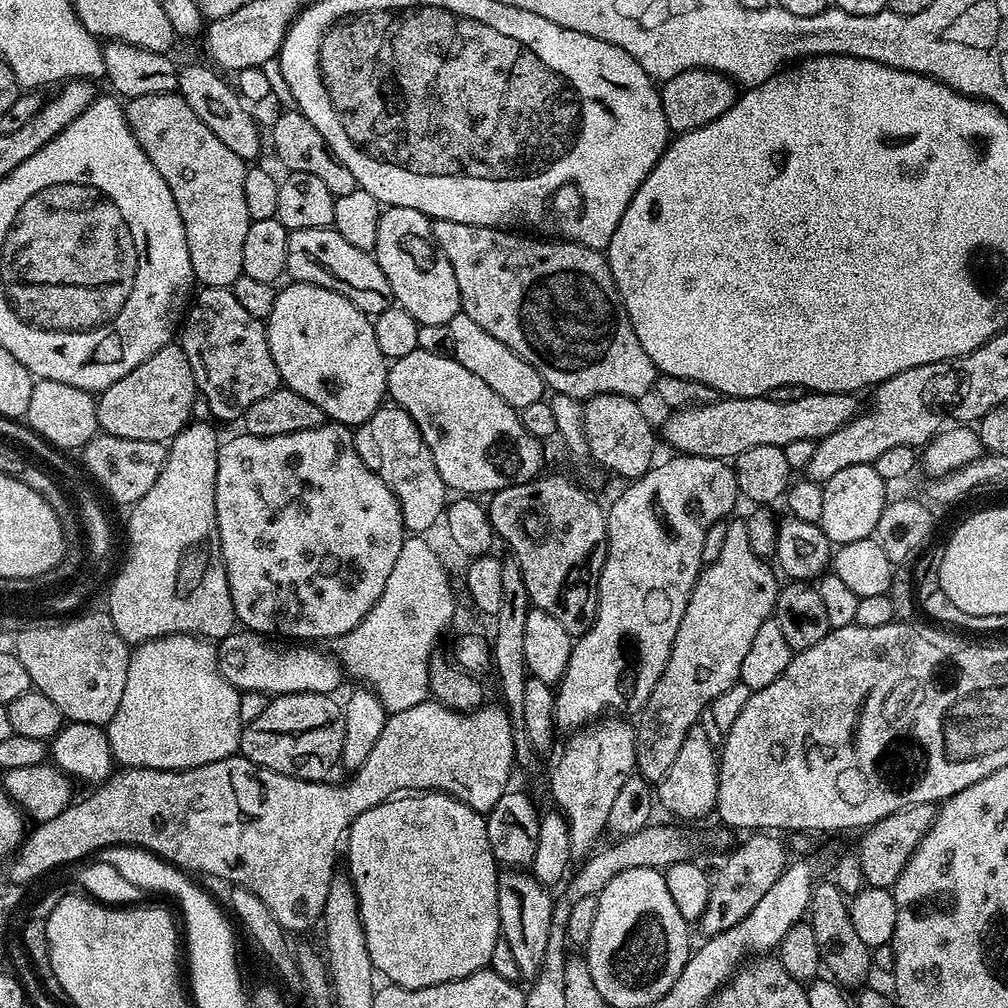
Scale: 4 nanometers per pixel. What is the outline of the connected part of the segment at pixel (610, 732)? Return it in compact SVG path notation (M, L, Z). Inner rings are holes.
M604 718L573 736L560 764L552 768L552 796L568 823L573 861L580 862L592 855L596 839L605 835L613 803L636 772L636 730L627 719Z

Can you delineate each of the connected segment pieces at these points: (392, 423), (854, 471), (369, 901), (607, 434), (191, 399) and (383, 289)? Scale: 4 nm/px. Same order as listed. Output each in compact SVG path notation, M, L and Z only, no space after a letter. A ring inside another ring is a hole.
M393 404L380 407L366 422L357 425L353 433L355 449L368 469L373 470L391 488L399 502L405 529L412 534L424 534L440 518L448 505L448 489L434 463L434 456L426 446L410 414Z
M875 464L846 466L846 470L827 480L822 490L822 518L819 525L829 542L839 546L869 539L875 533L878 518L882 518L884 505L890 499L888 488Z
M422 792L419 794L401 794L391 800L382 802L378 806L374 806L370 810L366 810L358 817L347 830L346 833L346 852L348 848L348 869L346 875L352 881L352 885L356 887L356 897L360 903L360 917L362 918L362 926L366 934L366 946L370 950L370 958L372 959L373 969L377 973L380 972L385 976L388 984L397 984L399 988L425 988L426 986L438 986L442 982L454 982L458 978L466 978L470 974L487 969L489 967L488 959L490 954L494 954L494 946L497 940L501 939L500 935L500 919L498 918L498 865L494 854L490 850L490 838L486 834L486 819L481 813L475 812L470 806L466 806L458 798L447 796L445 792Z
M598 394L582 404L588 456L596 459L606 471L625 476L628 482L645 476L657 459L657 429L656 432L652 429L647 414L636 404L639 403L633 397L620 394Z
M173 342L162 346L158 354L150 354L126 378L118 378L118 382L99 393L96 401L99 431L142 442L170 442L193 419L195 404L198 404L198 393L194 370L190 370L190 362L179 343Z
M333 227L289 232L286 264L287 275L293 281L334 290L367 312L369 317L375 318L382 310L393 307L390 282L386 282L386 274L382 274L382 266L378 266L375 255L350 246Z

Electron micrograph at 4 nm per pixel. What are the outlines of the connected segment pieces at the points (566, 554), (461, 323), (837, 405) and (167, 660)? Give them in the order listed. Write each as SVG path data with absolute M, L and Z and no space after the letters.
M541 474L525 484L503 488L487 501L492 531L501 541L508 543L511 555L522 570L532 608L541 608L546 614L558 618L574 638L579 638L596 625L600 571L608 553L608 518L605 509L584 488L579 488L564 476Z
M460 311L454 314L454 318L450 318L448 325L450 338L454 342L452 356L455 360L462 366L466 366L470 374L482 378L482 382L486 382L486 386L490 386L490 390L494 390L494 394L498 394L498 398L502 398L511 408L519 410L530 406L530 402L545 399L546 385L538 370L534 370L530 362L518 358L518 354L514 354L510 346L502 346L498 338L490 338L490 334L486 334L486 330L482 330L482 326L474 322L474 318Z
M809 392L802 398L794 398L794 402L774 402L768 396L742 396L739 398L717 398L706 404L694 404L691 408L678 408L662 428L662 436L677 453L686 456L719 456L735 458L753 446L778 446L784 449L790 442L798 442L801 438L821 440L834 430L842 430L846 422L850 422L861 411L862 404L856 401L855 395L847 392Z
M159 636L148 640L144 644L137 644L131 649L128 658L128 673L126 674L126 687L122 690L122 702L118 702L118 710L114 710L114 718L106 725L112 759L117 765L124 768L149 768L150 770L174 770L181 772L187 768L206 766L210 762L222 762L222 758L237 755L240 750L240 715L238 706L242 693L226 678L222 678L220 667L216 661L216 648L209 641L198 636Z

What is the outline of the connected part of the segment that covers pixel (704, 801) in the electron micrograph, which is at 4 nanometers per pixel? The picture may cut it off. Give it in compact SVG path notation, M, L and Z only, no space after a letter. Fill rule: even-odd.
M697 726L690 730L690 734L686 734L675 762L670 765L666 778L662 778L658 785L659 807L661 804L666 811L673 812L684 820L696 820L707 812L711 813L716 807L720 762L717 745L712 745L712 740L708 737L709 729L705 728Z

